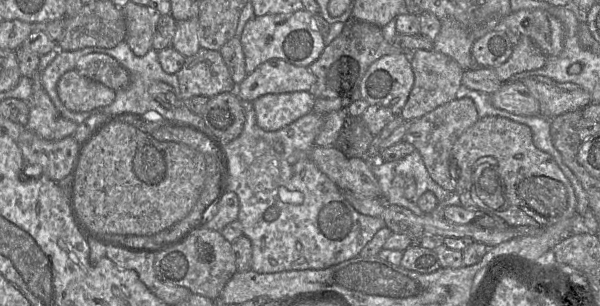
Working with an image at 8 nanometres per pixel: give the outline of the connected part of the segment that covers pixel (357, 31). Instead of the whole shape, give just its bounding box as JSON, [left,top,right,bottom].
[308,19,404,98]

